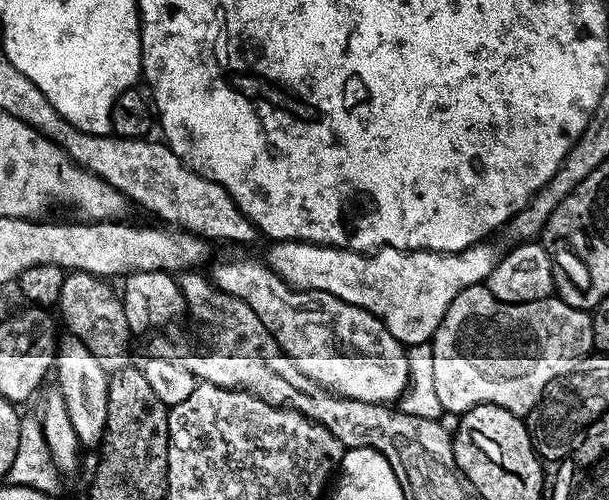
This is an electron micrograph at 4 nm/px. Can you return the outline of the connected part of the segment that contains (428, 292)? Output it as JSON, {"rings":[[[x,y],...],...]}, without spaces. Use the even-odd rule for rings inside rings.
{"rings":[[[280,242],[270,243],[265,263],[277,276],[281,276],[288,286],[297,290],[316,290],[329,296],[345,300],[373,317],[379,318],[381,324],[404,347],[421,346],[430,343],[437,328],[453,300],[465,288],[486,283],[489,272],[498,264],[500,255],[495,254],[491,244],[476,244],[457,254],[446,254],[436,250],[376,250],[372,254],[358,254],[352,250],[339,250],[335,246],[316,246],[314,242]]]}

